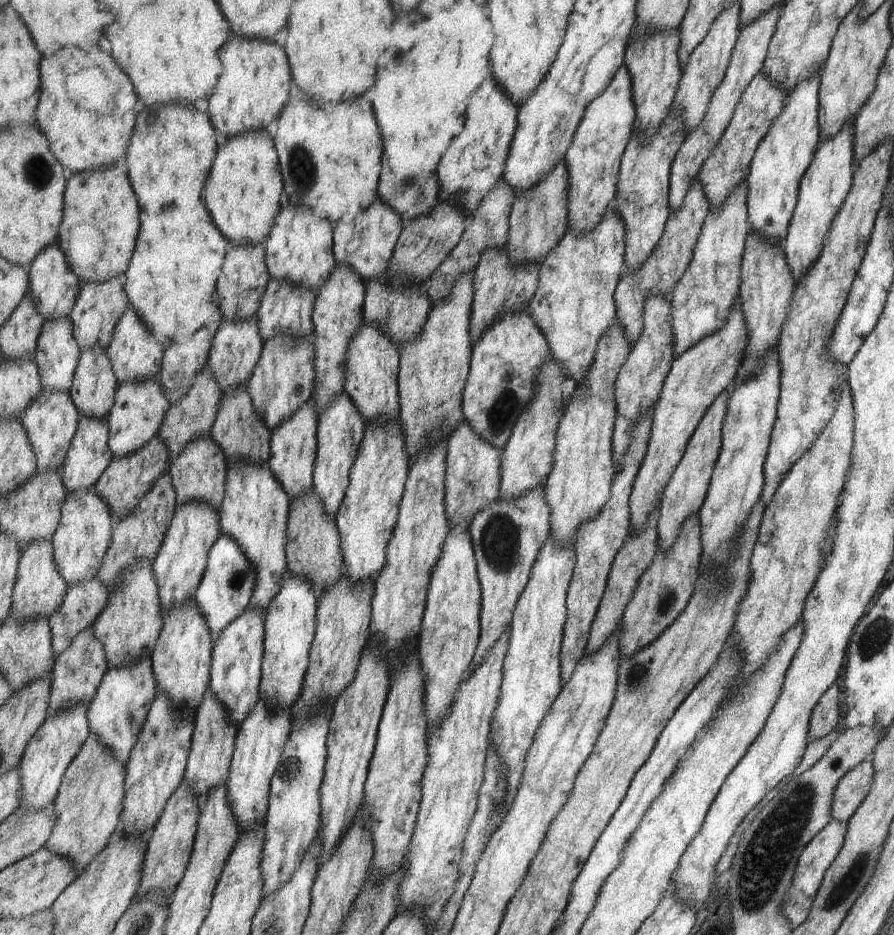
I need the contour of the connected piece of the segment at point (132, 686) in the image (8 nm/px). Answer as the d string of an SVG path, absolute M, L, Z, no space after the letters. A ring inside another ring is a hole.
M151 656L135 661L135 664L123 664L109 668L98 695L89 708L91 734L97 734L103 746L107 746L113 756L127 766L131 760L131 752L139 742L139 735L146 726L151 707L158 696L158 681L155 680L154 664Z

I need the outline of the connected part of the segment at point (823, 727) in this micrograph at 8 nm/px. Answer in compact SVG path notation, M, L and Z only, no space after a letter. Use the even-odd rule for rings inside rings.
M833 683L817 700L812 708L808 722L808 737L813 740L827 736L839 718L839 691L838 683Z

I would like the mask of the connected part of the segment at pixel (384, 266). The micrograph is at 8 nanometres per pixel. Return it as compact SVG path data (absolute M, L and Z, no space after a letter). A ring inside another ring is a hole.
M381 198L375 199L367 210L363 210L351 222L334 223L334 255L338 266L351 266L362 276L363 282L368 285L369 280L379 280L386 276L390 260L401 233L404 231L401 214L393 210Z

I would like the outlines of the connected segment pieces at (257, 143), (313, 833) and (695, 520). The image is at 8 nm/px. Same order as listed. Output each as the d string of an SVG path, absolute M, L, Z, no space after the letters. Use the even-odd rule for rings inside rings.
M268 130L246 132L227 138L219 148L219 160L211 168L211 180L207 180L205 200L219 224L223 236L243 246L263 246L271 236L271 228L283 210L285 184L275 141Z
M325 704L311 720L291 731L283 749L282 762L273 776L270 808L265 823L266 840L263 846L263 898L273 896L285 884L291 884L295 872L303 866L307 852L314 847L322 824L322 786L326 775L328 736L334 706Z
M699 515L691 516L683 524L682 534L679 535L675 546L667 552L658 548L658 555L655 556L655 564L643 574L639 580L639 590L635 592L635 598L627 606L622 618L622 631L619 646L623 660L635 656L639 650L647 648L659 636L671 628L679 620L679 616L686 611L687 604L695 596L699 580L699 567L701 566L701 525Z

